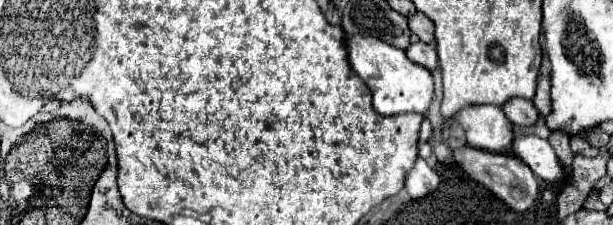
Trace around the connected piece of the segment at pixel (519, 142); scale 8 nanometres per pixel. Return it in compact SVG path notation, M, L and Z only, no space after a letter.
M518 134L510 144L510 152L526 162L526 166L530 166L534 174L546 182L558 182L566 178L560 160L544 138L534 134Z

